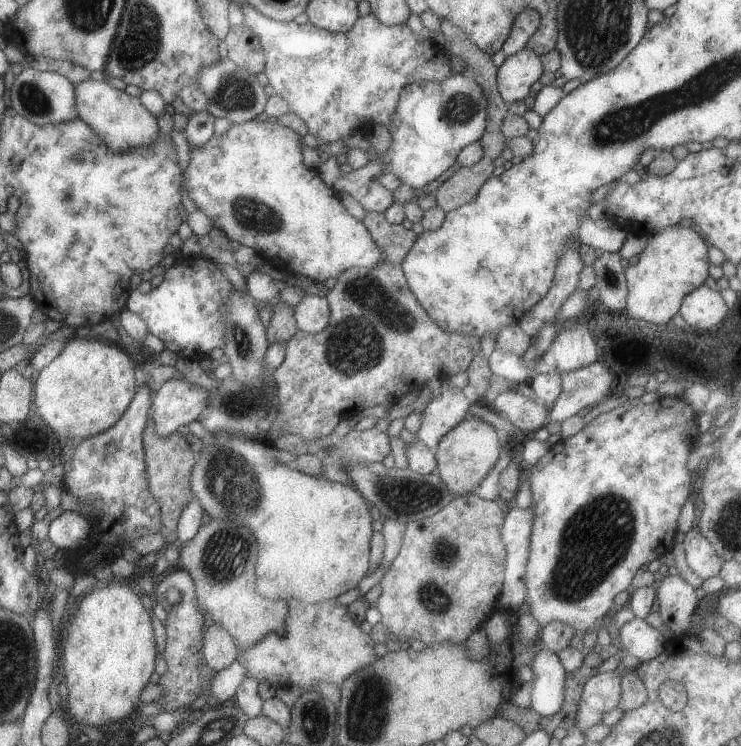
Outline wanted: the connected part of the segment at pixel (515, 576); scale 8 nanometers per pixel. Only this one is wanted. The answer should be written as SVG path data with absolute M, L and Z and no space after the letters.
M534 502L525 509L514 507L505 517L502 542L507 550L505 579L499 596L498 610L518 610L527 595L525 574L530 554L530 538L535 521Z

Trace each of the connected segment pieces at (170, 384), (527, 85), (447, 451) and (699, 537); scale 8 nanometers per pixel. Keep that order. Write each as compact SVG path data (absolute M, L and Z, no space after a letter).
M168 379L164 384L158 385L155 392L151 410L152 421L155 422L155 429L160 436L168 436L180 428L180 426L189 425L197 420L199 414L207 409L207 390L186 379Z
M530 46L507 56L497 68L497 87L507 103L520 102L538 88L538 80L544 72L541 56Z
M472 417L455 426L442 440L436 453L438 476L454 496L473 494L482 480L494 468L500 452L504 449L502 435L493 424Z
M689 530L685 534L683 547L689 568L700 578L705 580L720 574L725 560L718 556L712 543L701 531Z

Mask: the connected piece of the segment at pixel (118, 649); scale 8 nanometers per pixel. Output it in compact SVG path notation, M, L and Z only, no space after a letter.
M118 579L110 584L100 584L98 589L87 592L86 598L80 600L78 610L72 616L71 626L68 630L68 637L66 638L66 646L60 652L64 657L64 670L66 671L67 688L69 689L69 697L64 702L64 709L68 716L71 718L76 726L84 727L87 725L104 726L109 722L125 722L130 720L131 715L138 712L137 707L140 707L139 701L141 700L142 690L150 684L150 676L154 670L154 660L156 660L156 638L154 637L154 628L152 627L152 612L148 612L142 605L140 596L138 596L130 587L127 586L126 580Z

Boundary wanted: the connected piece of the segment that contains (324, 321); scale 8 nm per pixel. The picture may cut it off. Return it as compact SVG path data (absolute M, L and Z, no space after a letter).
M308 295L295 306L295 319L300 331L321 333L328 326L330 307L326 297Z

